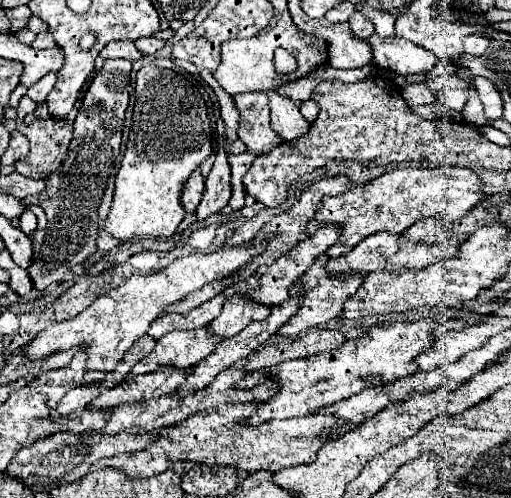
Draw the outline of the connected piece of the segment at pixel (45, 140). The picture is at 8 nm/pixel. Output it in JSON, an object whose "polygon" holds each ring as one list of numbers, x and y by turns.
{"polygon":[[27,95,21,97,19,101,19,107,17,107,17,131,23,133,27,139,29,139,30,151,29,155,21,161,17,161,17,173,25,175,25,177,31,177,31,179,47,179,63,161,65,153,67,153,67,147,69,147,69,141,73,137,73,127,69,123,65,123,65,119,35,119,31,125,27,125,23,119,25,115,28,115,35,111,37,105,33,99,29,99]]}

